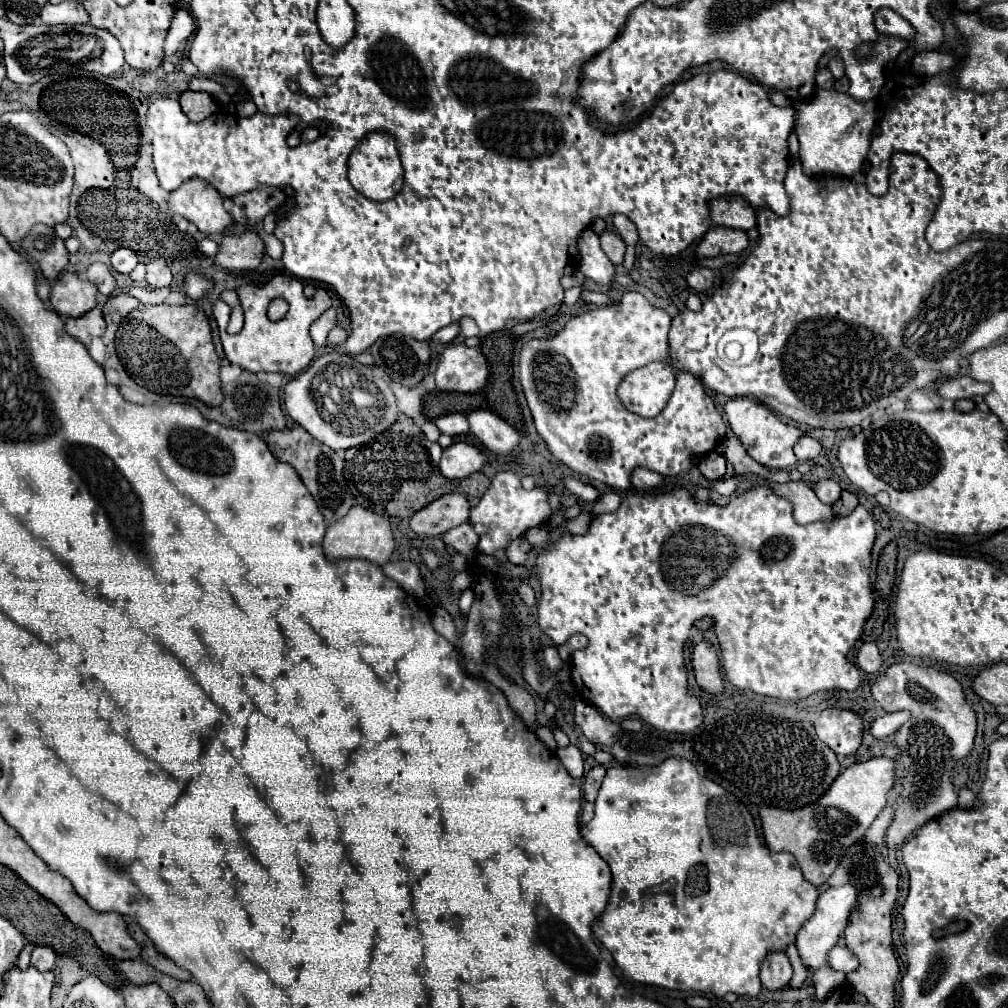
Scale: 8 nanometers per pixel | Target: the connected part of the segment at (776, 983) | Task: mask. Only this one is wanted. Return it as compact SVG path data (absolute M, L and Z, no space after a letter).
M770 953L760 969L762 985L768 991L780 991L790 985L792 979L792 967L784 953Z

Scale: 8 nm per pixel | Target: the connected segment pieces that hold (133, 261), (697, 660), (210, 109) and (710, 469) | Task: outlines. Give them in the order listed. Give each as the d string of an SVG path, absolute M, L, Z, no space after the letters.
M116 249L110 257L110 263L114 271L128 275L138 265L138 253L134 253L132 249Z
M700 641L694 647L692 653L692 665L694 665L694 675L696 681L702 689L710 693L720 693L722 691L722 677L718 669L718 651L710 641Z
M184 91L180 95L180 107L192 121L204 121L206 117L216 113L216 101L208 93L196 93L196 91Z
M712 451L712 453L706 453L700 463L698 463L698 469L702 471L704 477L716 481L716 479L722 479L724 473L726 473L726 457L718 451Z

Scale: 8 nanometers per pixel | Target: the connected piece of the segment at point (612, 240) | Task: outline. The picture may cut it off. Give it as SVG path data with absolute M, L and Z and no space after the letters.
M602 233L602 249L606 253L606 257L614 263L614 265L622 265L624 261L624 253L626 253L626 245L624 241L620 239L620 235L616 233Z

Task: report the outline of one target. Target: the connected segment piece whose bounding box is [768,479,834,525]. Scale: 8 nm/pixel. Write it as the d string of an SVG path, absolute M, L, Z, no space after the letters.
M768 479L768 485L772 487L772 491L784 499L788 499L792 503L794 509L794 519L798 523L812 523L812 521L824 521L824 519L832 519L832 507L822 503L814 489L810 489L806 483L802 481L788 481L788 483L776 483Z

